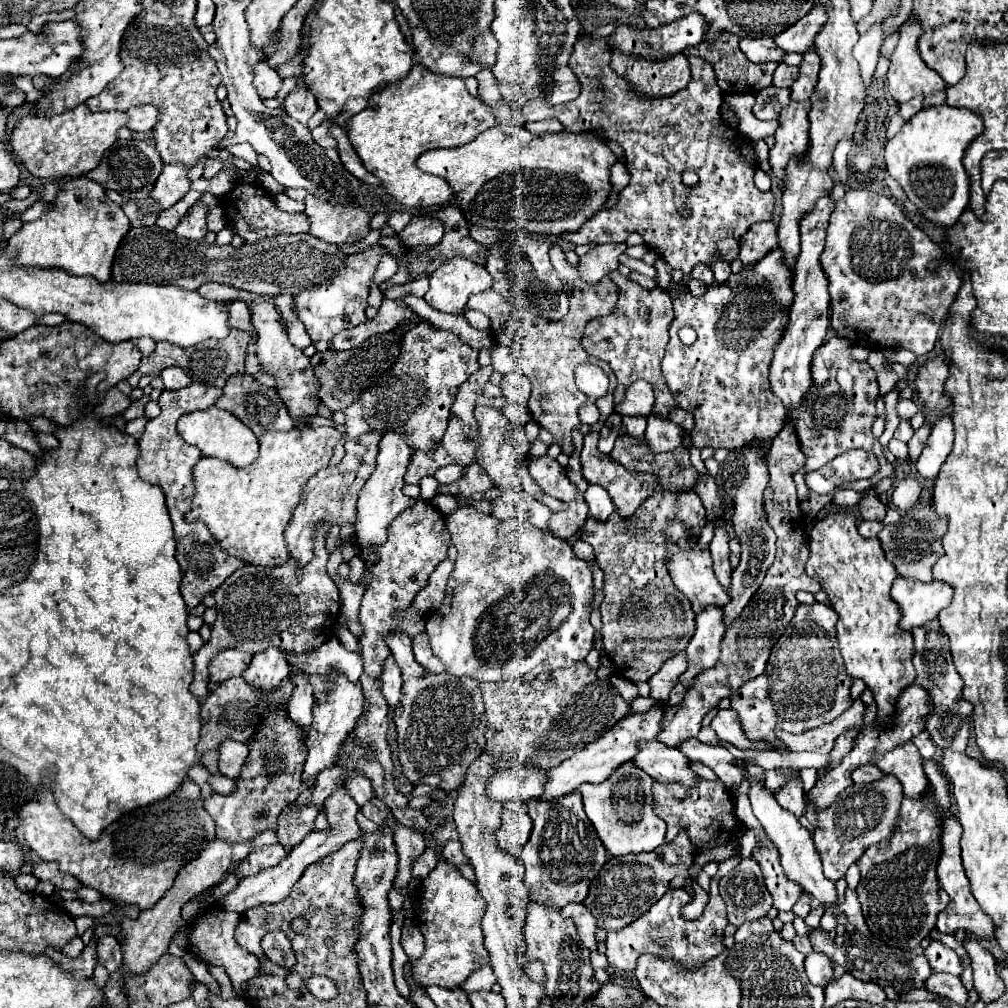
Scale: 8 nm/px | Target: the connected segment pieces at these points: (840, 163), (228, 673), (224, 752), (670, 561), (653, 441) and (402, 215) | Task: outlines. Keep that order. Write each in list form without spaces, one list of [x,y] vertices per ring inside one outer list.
[[[842,140],[836,150],[834,150],[834,170],[836,170],[836,180],[842,182],[846,186],[848,182],[848,154],[852,150],[852,142],[850,140]]]
[[[228,648],[228,650],[220,652],[216,658],[212,658],[212,664],[208,666],[210,680],[224,682],[232,676],[242,676],[242,672],[248,668],[250,660],[252,660],[252,654]]]
[[[226,740],[218,748],[218,770],[228,778],[240,776],[242,764],[246,762],[246,756],[248,756],[246,744],[236,742],[236,740]]]
[[[688,532],[688,542],[690,546],[684,550],[680,548],[674,540],[666,540],[666,548],[668,548],[668,556],[666,556],[666,568],[670,572],[670,578],[674,580],[676,588],[680,592],[686,594],[686,598],[692,602],[692,608],[696,614],[702,612],[702,608],[706,608],[708,604],[718,604],[718,606],[724,606],[730,596],[728,592],[718,584],[714,572],[712,572],[712,560],[710,560],[710,552],[706,548],[700,548],[698,542],[696,542],[696,536],[692,532]]]
[[[650,412],[648,416],[648,428],[644,432],[650,448],[654,452],[668,452],[668,450],[676,450],[682,442],[682,430],[664,420],[664,418],[658,418],[654,412]]]
[[[390,212],[390,214],[388,214],[388,226],[390,226],[396,234],[400,234],[400,232],[408,226],[410,218],[412,218],[410,212]]]

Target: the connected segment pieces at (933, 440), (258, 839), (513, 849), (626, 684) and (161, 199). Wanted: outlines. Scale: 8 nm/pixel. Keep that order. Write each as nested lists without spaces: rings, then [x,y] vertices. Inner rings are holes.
[[[944,414],[932,426],[932,434],[916,462],[916,470],[922,478],[934,480],[938,476],[942,464],[946,462],[946,458],[952,450],[952,442],[954,442],[954,434],[952,434],[950,414]]]
[[[267,830],[254,838],[251,845],[251,850],[254,850],[257,847],[270,846],[278,843],[276,833],[272,830]]]
[[[526,810],[520,812],[502,812],[502,826],[498,830],[498,846],[514,858],[520,858],[524,844],[532,832],[532,820]]]
[[[614,675],[610,676],[609,680],[626,702],[631,703],[639,695],[633,682]]]
[[[166,164],[150,196],[160,204],[162,210],[166,210],[174,206],[188,190],[190,190],[188,168],[184,164]]]

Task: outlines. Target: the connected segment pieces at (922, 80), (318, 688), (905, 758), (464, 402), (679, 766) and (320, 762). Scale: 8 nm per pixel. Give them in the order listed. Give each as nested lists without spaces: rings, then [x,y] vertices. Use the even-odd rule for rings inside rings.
[[[910,14],[908,20],[900,26],[900,38],[898,38],[898,44],[896,44],[896,48],[894,48],[892,56],[890,56],[890,70],[888,70],[888,90],[890,90],[892,98],[898,104],[902,104],[906,100],[912,100],[918,94],[932,94],[936,90],[946,88],[944,80],[936,72],[932,72],[932,68],[924,66],[924,60],[920,58],[920,52],[918,52],[920,34],[922,34],[920,18]]]
[[[310,676],[310,682],[314,686],[314,700],[322,702],[324,700],[324,692],[330,688],[330,684],[326,682],[326,676]]]
[[[908,742],[902,746],[896,746],[894,750],[886,754],[872,756],[872,764],[878,766],[886,774],[894,774],[900,784],[904,786],[904,796],[918,800],[928,788],[928,778],[922,770],[922,760],[918,748]]]
[[[492,366],[480,368],[478,372],[474,372],[462,386],[460,392],[456,394],[456,400],[452,404],[452,414],[456,414],[460,420],[470,422],[470,426],[478,426],[478,422],[474,420],[474,404],[478,398],[478,392],[484,388],[484,384],[488,382],[492,374]]]
[[[658,740],[640,742],[638,752],[630,762],[656,782],[680,782],[686,786],[698,782],[698,776],[688,768],[688,758],[680,750],[668,748]]]
[[[330,672],[328,680],[332,680],[332,690],[328,690],[328,696],[324,700],[324,704],[316,704],[312,708],[312,732],[308,732],[308,758],[304,764],[304,774],[302,778],[314,778],[318,776],[324,768],[330,768],[340,752],[342,740],[354,730],[360,714],[362,714],[362,706],[364,706],[364,696],[362,696],[362,688],[360,684],[352,684],[346,676],[340,676],[338,672]]]

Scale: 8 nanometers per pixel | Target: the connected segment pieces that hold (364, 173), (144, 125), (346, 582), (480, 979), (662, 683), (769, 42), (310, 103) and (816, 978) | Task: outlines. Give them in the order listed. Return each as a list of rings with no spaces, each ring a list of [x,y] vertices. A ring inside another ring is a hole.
[[[332,122],[328,132],[330,132],[330,136],[336,138],[336,142],[338,142],[338,154],[340,154],[340,160],[342,160],[344,168],[346,168],[352,176],[356,176],[358,180],[368,182],[368,184],[372,184],[372,186],[380,186],[380,180],[378,180],[376,176],[372,176],[372,174],[362,166],[362,162],[360,162],[358,154],[354,152],[354,148],[352,148],[352,144],[350,144],[344,128],[340,128],[338,124]]]
[[[136,106],[136,108],[128,108],[128,122],[126,126],[132,132],[148,132],[154,124],[156,124],[156,116],[158,112],[152,106]]]
[[[338,576],[336,586],[340,590],[340,598],[342,598],[342,614],[348,616],[348,630],[358,638],[362,634],[360,622],[358,622],[358,610],[360,610],[360,600],[366,592],[364,584],[354,584],[350,582],[350,578],[342,578]]]
[[[484,966],[484,968],[480,968],[478,972],[474,972],[464,984],[460,984],[460,988],[462,988],[466,994],[472,994],[472,992],[476,992],[476,990],[490,990],[492,984],[494,984],[492,968],[490,968],[490,966]]]
[[[678,654],[674,658],[670,658],[650,680],[650,696],[656,700],[656,702],[668,702],[668,694],[670,690],[678,684],[678,676],[688,668],[688,662],[686,662],[686,654]]]
[[[744,38],[740,40],[740,50],[750,62],[780,62],[784,58],[784,50],[776,48],[772,38]]]
[[[304,82],[296,84],[296,88],[284,98],[284,110],[288,116],[296,118],[302,124],[308,124],[308,120],[312,118],[312,114],[318,110],[316,98],[312,96],[312,92],[308,90],[308,86]]]
[[[812,952],[810,956],[806,956],[804,966],[806,966],[808,980],[814,986],[826,986],[832,980],[832,962],[824,954]]]

